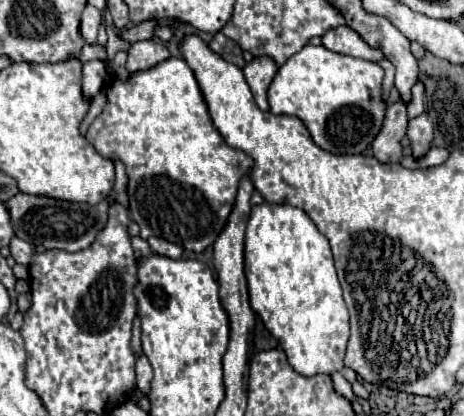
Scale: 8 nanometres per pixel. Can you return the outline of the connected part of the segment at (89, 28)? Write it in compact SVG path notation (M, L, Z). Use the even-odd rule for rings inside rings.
M87 5L83 11L83 17L81 17L81 35L83 35L85 43L97 45L97 29L99 29L101 21L103 21L101 11L95 9L93 5Z

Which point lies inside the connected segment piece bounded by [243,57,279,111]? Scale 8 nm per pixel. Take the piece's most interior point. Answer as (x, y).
(259, 73)

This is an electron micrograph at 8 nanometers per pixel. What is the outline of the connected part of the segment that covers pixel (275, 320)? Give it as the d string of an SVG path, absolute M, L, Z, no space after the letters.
M255 205L245 233L245 275L253 311L281 343L289 365L305 377L343 369L349 311L333 267L331 247L303 209Z

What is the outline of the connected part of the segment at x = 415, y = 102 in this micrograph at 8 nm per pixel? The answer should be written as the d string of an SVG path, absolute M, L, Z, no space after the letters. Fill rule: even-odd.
M417 81L415 85L413 85L413 89L411 89L411 101L409 101L409 105L407 105L407 113L409 113L409 119L413 119L415 115L421 115L423 113L423 91L425 91L425 87L423 87L423 83L421 81Z

